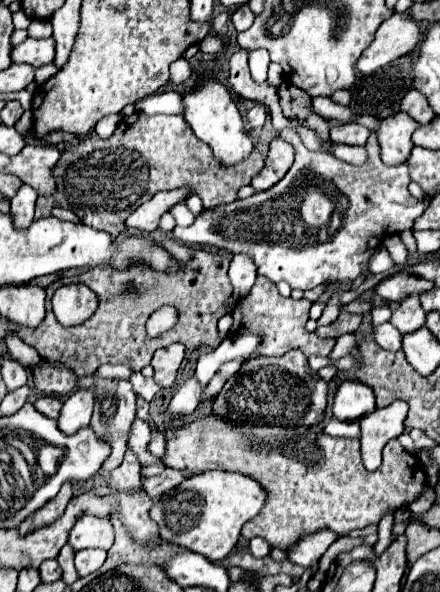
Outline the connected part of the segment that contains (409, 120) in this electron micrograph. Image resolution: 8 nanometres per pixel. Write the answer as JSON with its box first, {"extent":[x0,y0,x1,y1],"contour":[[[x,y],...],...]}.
{"extent":[376,112,418,166],"contour":[[[404,112],[384,118],[380,128],[376,130],[378,142],[380,142],[380,158],[384,164],[398,166],[408,162],[410,152],[414,148],[410,138],[416,128],[418,128],[418,122]]]}

